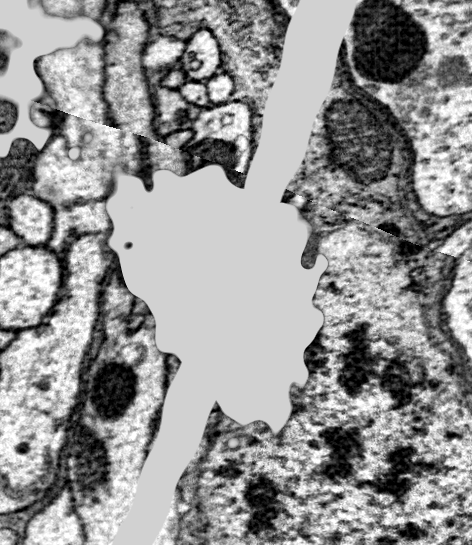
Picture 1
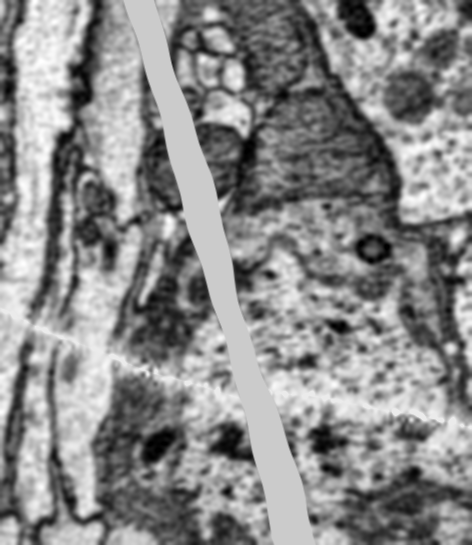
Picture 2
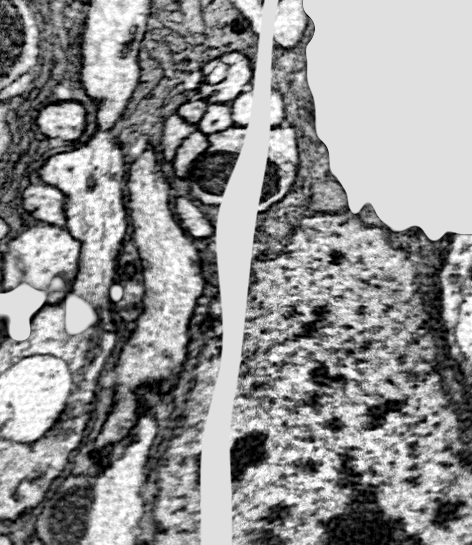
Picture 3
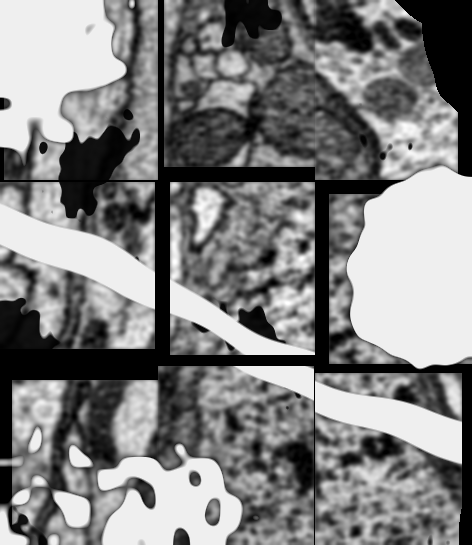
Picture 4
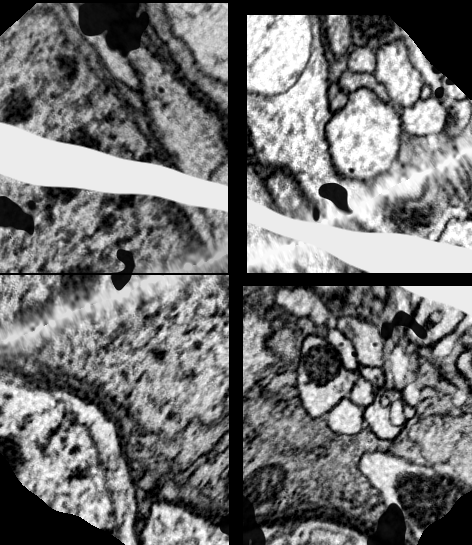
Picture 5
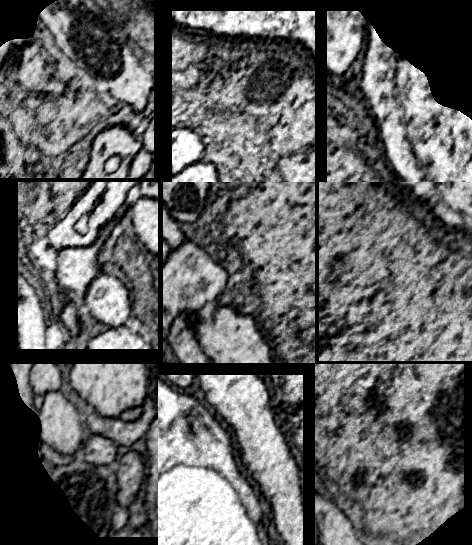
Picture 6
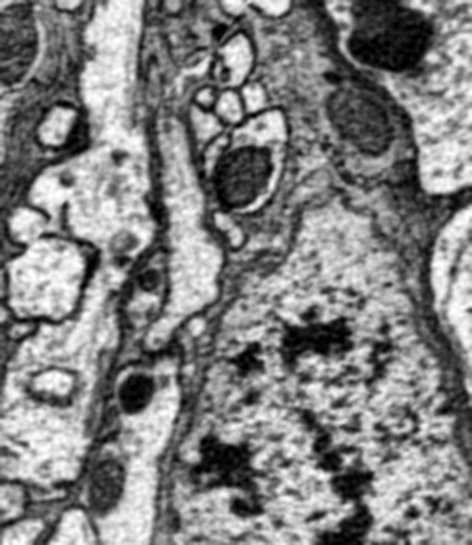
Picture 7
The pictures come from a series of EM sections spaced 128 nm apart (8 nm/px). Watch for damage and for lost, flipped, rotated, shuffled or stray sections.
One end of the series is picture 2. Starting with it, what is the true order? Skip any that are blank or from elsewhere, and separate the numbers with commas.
2, 4, 1, 7, 3, 5, 6

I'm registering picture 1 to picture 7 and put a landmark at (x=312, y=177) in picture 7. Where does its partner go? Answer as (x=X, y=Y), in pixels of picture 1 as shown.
(x=317, y=192)

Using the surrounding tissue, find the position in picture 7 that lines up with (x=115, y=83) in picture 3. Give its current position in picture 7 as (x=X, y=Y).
(x=124, y=98)

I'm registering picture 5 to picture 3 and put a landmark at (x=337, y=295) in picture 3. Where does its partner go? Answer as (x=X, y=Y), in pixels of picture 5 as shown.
(x=161, y=339)

